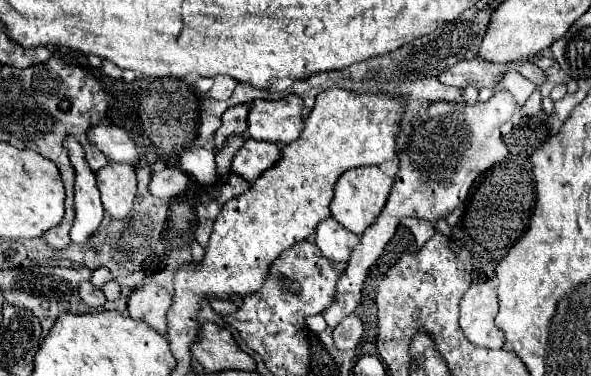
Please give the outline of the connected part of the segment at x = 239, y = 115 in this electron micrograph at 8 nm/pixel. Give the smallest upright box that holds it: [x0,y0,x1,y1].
[215,105,249,149]

